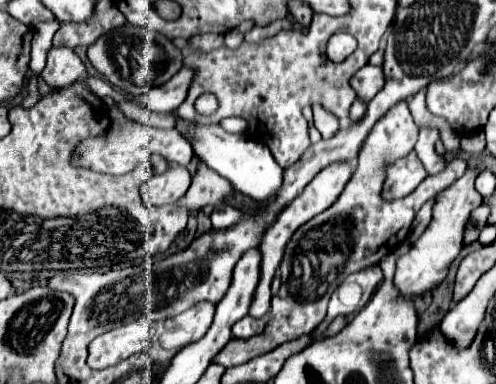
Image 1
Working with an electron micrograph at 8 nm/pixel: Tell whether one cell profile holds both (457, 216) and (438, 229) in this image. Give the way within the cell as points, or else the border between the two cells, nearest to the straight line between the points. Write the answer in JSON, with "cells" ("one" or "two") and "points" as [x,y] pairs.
{"cells":"one","points":[[447,223]]}

